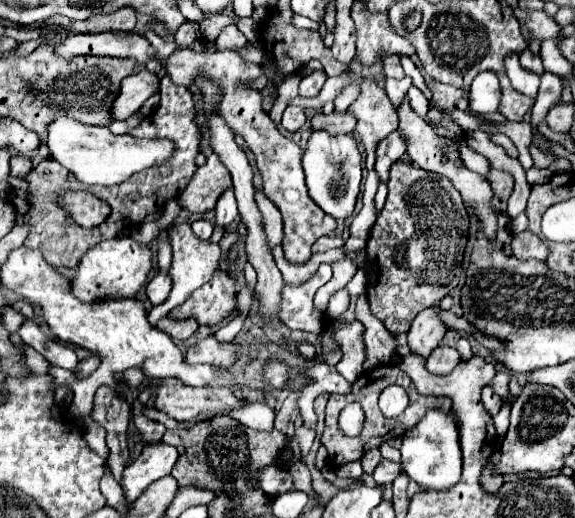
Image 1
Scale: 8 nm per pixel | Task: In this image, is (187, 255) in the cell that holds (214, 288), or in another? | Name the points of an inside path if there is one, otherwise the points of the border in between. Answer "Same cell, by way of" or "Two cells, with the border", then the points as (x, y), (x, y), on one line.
Two cells, with the border (168, 316), (170, 310), (183, 304), (196, 288), (210, 280), (212, 274), (219, 269)

